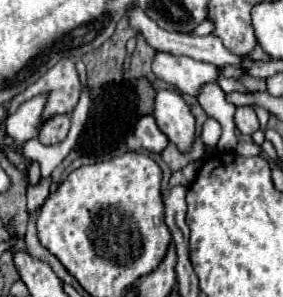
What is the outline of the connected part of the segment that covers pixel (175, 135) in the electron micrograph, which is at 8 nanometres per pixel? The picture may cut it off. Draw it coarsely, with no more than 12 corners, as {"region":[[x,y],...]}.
{"region":[[160,89],[154,119],[180,153],[190,153],[196,119],[178,91]]}

